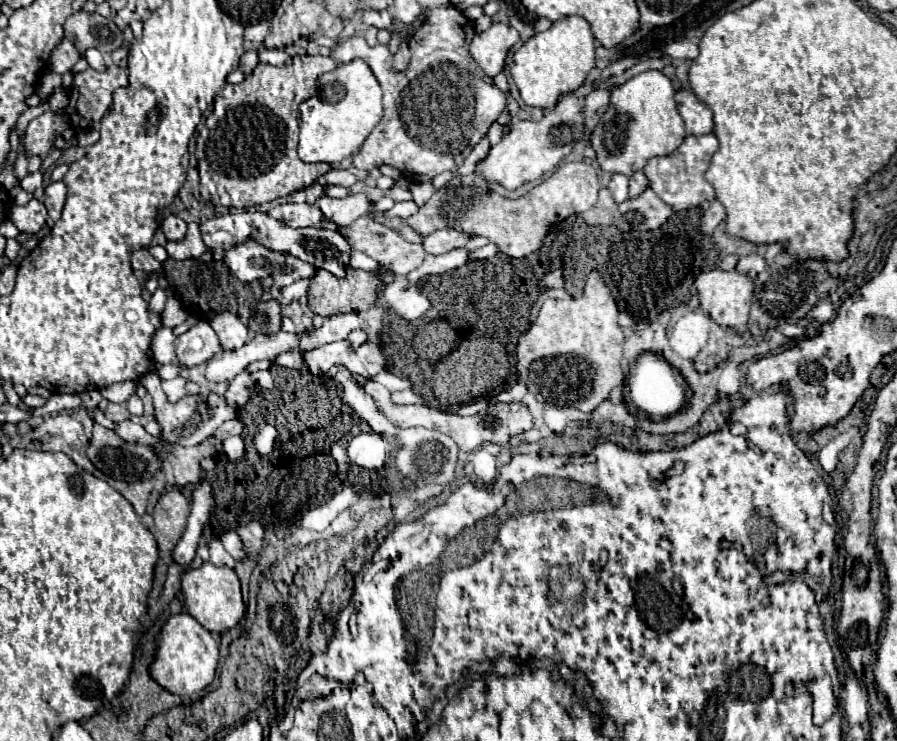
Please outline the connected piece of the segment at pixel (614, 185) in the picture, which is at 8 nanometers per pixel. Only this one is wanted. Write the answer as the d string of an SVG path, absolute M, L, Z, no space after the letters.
M614 174L608 184L608 190L610 190L616 204L628 200L628 178L624 174Z

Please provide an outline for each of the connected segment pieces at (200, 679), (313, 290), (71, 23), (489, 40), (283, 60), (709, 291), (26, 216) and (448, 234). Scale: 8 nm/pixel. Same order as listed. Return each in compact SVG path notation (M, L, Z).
M182 612L172 616L158 638L156 660L152 662L152 678L172 694L194 694L204 690L216 676L220 660L220 642L204 626L200 626L190 614Z
M348 268L346 278L336 278L326 270L318 270L316 276L310 280L310 288L308 288L308 308L322 318L368 310L374 306L376 298L378 298L376 278L370 272L360 272L354 268Z
M86 12L72 14L64 24L64 34L80 50L82 56L88 48L96 48L102 54L110 54L118 50L124 42L122 30L110 18L102 18L98 14L96 20L94 14L86 14Z
M492 24L486 32L474 36L470 44L472 58L480 64L480 68L494 78L504 70L504 60L510 48L520 40L518 30L508 24Z
M266 50L266 52L260 52L260 62L268 62L268 64L274 64L274 66L284 66L284 64L292 62L292 56L282 52L282 50Z
M710 270L710 272L702 272L696 280L694 280L694 288L696 288L696 296L700 300L700 306L704 308L704 312L720 326L734 330L736 334L744 334L746 332L746 324L748 324L748 310L752 304L752 296L754 296L754 282L748 276L740 276L736 270L732 272L722 272L722 270Z
M30 200L26 206L12 206L10 220L20 232L36 234L46 224L46 208L38 200Z
M442 228L442 230L436 230L430 236L426 236L422 246L428 254L444 254L454 248L464 248L470 238L474 238L474 234L470 234L470 232L466 234L464 230L456 230L456 228Z

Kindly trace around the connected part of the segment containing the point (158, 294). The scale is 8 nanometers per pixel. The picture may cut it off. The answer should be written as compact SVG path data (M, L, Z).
M158 288L158 290L152 294L152 298L150 298L150 302L148 302L148 308L150 308L150 312L160 314L160 312L164 310L164 306L166 306L166 294L164 294L164 290Z

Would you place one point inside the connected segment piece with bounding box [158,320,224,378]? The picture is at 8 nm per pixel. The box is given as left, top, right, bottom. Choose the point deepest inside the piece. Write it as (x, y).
(200, 343)

